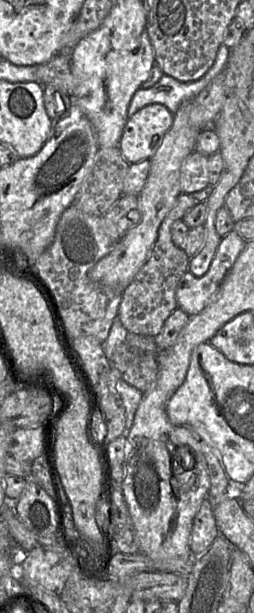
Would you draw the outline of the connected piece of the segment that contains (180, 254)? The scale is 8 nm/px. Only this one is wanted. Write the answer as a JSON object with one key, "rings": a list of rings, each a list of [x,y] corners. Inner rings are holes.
{"rings":[[[181,193],[162,221],[157,239],[146,263],[141,267],[132,282],[121,292],[117,319],[129,333],[153,336],[160,333],[171,313],[178,308],[176,289],[180,278],[188,270],[190,258],[184,249],[178,248],[172,241],[171,226],[177,219],[199,201],[190,194]]]}

